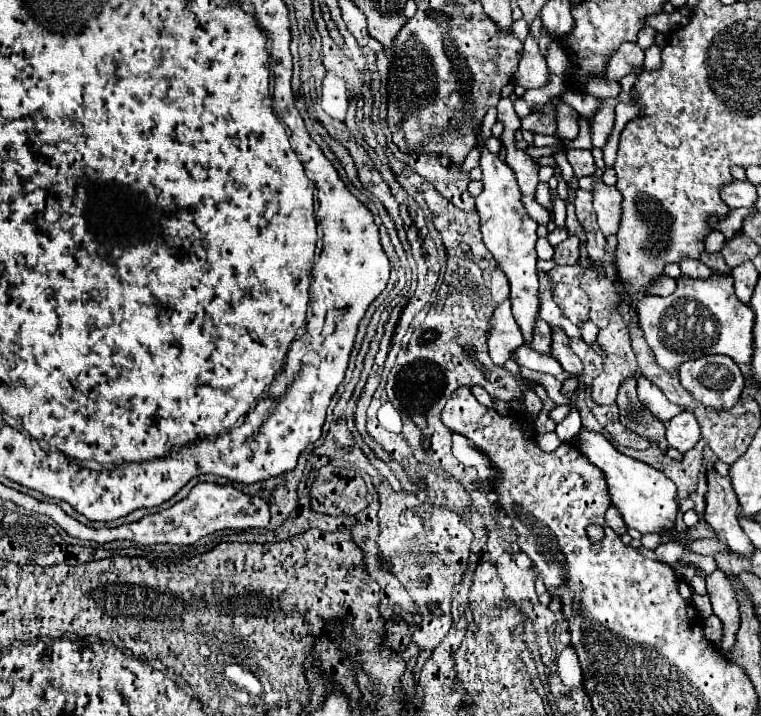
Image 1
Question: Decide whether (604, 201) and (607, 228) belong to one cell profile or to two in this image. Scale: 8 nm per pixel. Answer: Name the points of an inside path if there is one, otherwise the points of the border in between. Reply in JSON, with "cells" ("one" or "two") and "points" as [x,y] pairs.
{"cells":"one","points":[[613,214]]}

